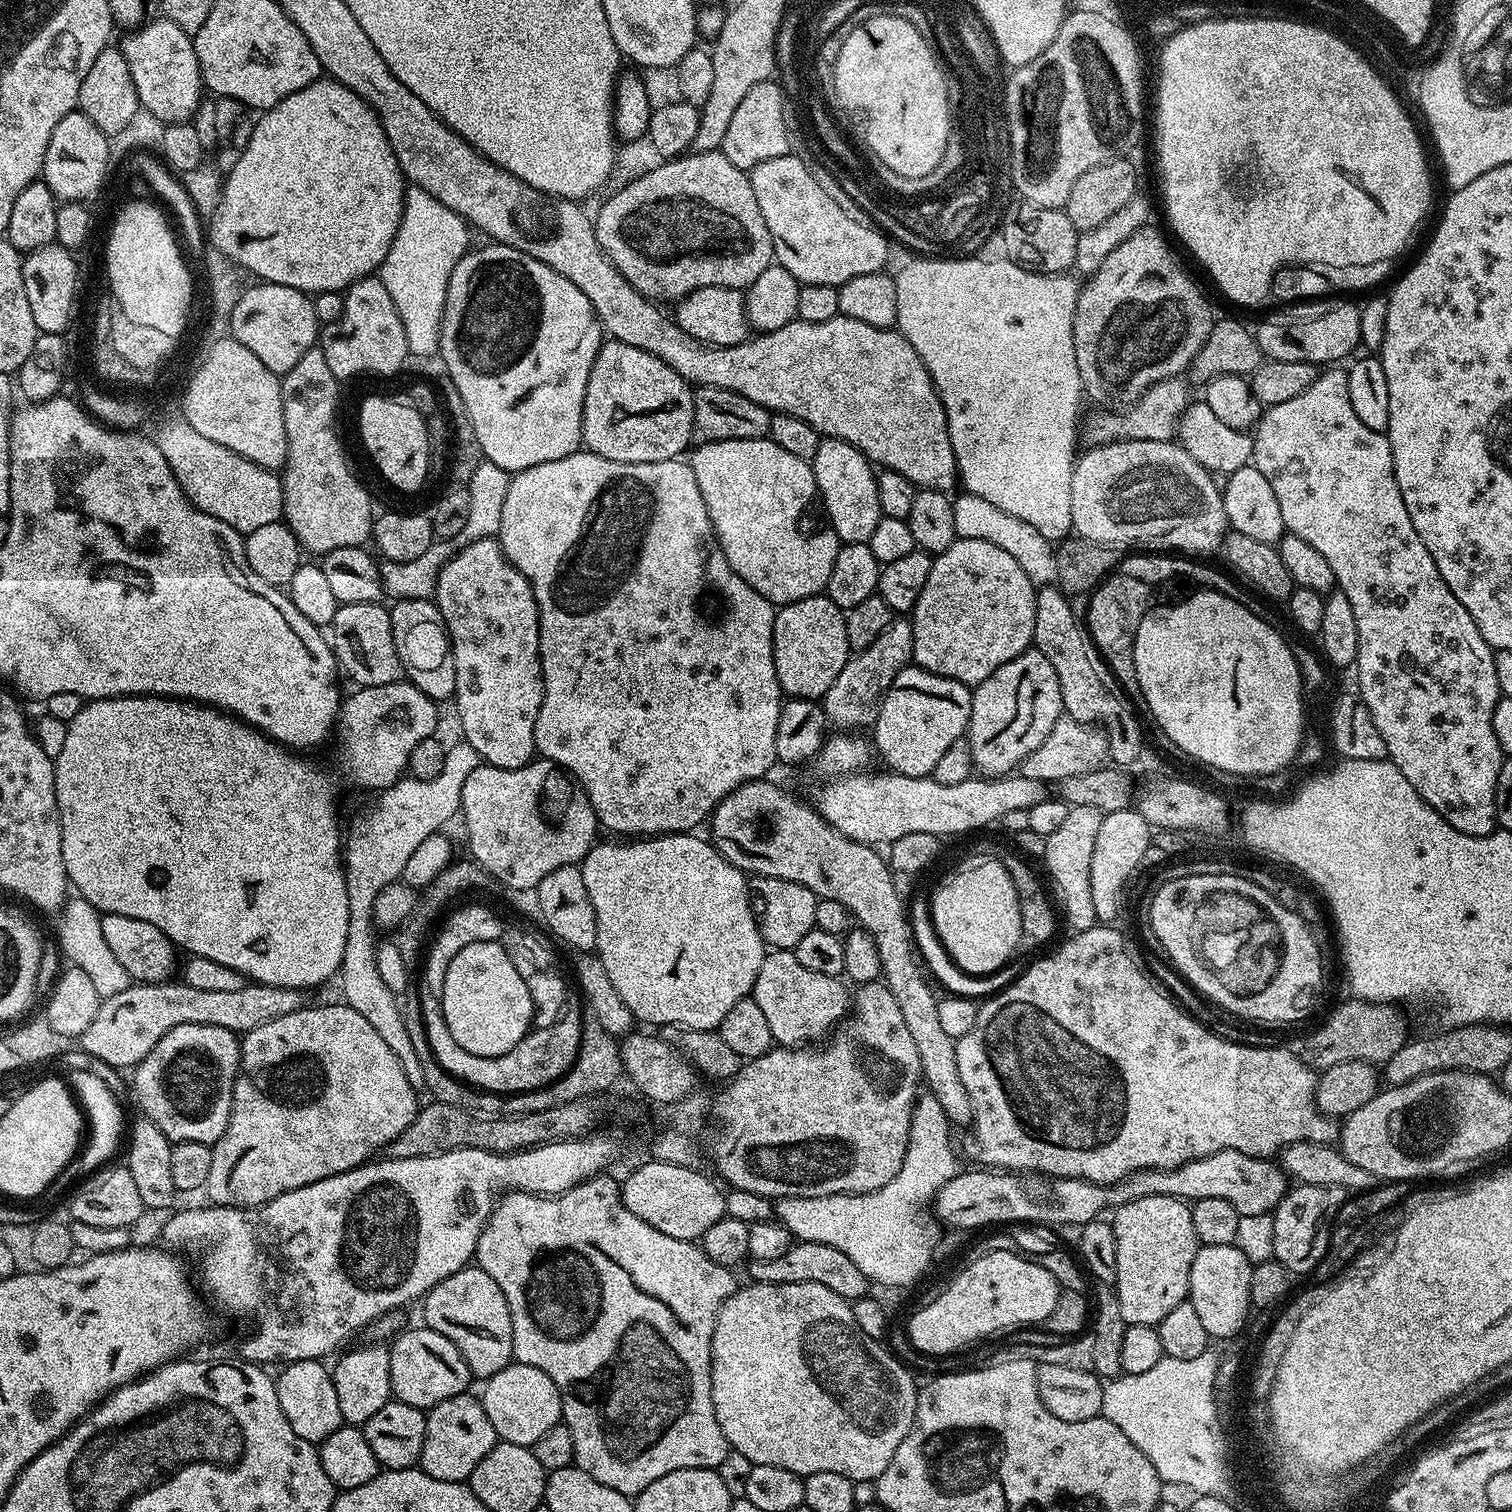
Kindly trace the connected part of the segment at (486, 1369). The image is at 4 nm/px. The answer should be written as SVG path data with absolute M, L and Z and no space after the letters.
M469 1266L450 1274L450 1278L438 1282L428 1291L423 1297L423 1304L423 1323L438 1330L438 1334L446 1334L446 1338L458 1346L473 1377L493 1376L513 1363L514 1326L510 1322L506 1294L502 1294L502 1286L498 1286L498 1282L494 1282L494 1278L480 1267Z

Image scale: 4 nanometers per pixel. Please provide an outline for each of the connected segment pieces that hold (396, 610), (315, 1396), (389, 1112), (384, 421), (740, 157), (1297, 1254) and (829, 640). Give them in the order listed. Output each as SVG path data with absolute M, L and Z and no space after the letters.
M431 599L397 600L391 605L392 633L398 658L404 667L407 683L432 700L451 701L456 694L456 667L452 653L452 640L444 627L442 614Z
M294 1360L283 1365L280 1376L275 1377L278 1406L286 1414L294 1434L306 1438L306 1442L319 1446L334 1430L344 1424L342 1410L338 1407L338 1394L334 1391L332 1373L323 1368L320 1360Z
M346 1003L320 1004L317 1008L305 1006L294 1014L286 1014L283 1018L274 1018L274 1022L266 1022L258 1026L258 1030L243 1033L240 1041L240 1075L236 1078L232 1095L230 1122L222 1138L218 1138L212 1145L210 1178L207 1183L211 1203L222 1208L259 1208L260 1205L290 1190L310 1186L310 1182L318 1182L327 1176L337 1176L369 1163L384 1147L394 1142L394 1138L398 1138L398 1134L402 1134L402 1130L406 1130L410 1122L414 1122L418 1111L416 1096L418 1096L417 1089L413 1088L410 1078L406 1078L406 1070L402 1070L402 1062L394 1058L394 1050L386 1046L386 1041L375 1032L370 1022L366 1022L366 1018L362 1018L362 1014L358 1014L358 1010L354 1010Z
M368 396L360 404L360 440L372 464L400 492L416 492L428 476L428 428L425 417L403 399Z
M775 79L758 82L758 86L754 86L750 94L746 94L746 98L742 98L719 150L723 156L730 158L730 162L734 162L734 166L738 166L738 170L751 173L758 162L789 155L788 120L784 117L784 100L786 101L785 90Z
M1296 1184L1289 1187L1287 1194L1278 1202L1272 1213L1274 1222L1274 1259L1289 1273L1308 1272L1323 1256L1330 1252L1332 1223L1338 1210L1347 1202L1349 1192L1338 1186L1310 1186Z
M827 594L802 598L793 604L783 605L774 618L774 666L778 674L780 691L788 698L820 700L834 686L834 678L842 674L850 649L846 638L845 613Z

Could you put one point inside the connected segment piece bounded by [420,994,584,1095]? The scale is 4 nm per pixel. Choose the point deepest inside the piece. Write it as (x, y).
(542, 1057)

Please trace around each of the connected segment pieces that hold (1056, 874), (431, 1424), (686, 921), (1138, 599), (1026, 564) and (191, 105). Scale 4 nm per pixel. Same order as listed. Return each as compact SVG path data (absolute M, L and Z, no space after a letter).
M1071 806L1058 830L1043 841L1044 868L1052 879L1051 891L1062 913L1063 923L1065 920L1073 933L1085 932L1098 924L1094 914L1094 898L1090 895L1090 858L1094 855L1094 838L1098 838L1103 817L1104 813L1094 806Z
M472 1394L446 1398L433 1408L427 1409L426 1438L422 1446L419 1467L424 1469L430 1478L442 1482L464 1482L472 1475L474 1466L490 1454L497 1444L498 1437L494 1426L490 1426L490 1418L486 1418L486 1410L479 1399Z
M661 834L651 838L636 838L631 842L620 842L624 844L603 844L597 842L593 844L591 850L584 855L584 859L580 861L578 867L582 874L582 882L586 882L586 894L590 894L590 902L594 906L594 918L596 919L596 947L594 949L595 955L599 956L602 966L606 966L606 974L610 977L610 982L614 982L615 988L618 989L619 996L622 997L622 1002L626 1002L626 1006L630 1006L633 1017L637 1021L645 1020L648 1024L656 1024L655 1026L663 1026L666 1024L678 1024L681 1028L693 1028L694 1030L716 1030L719 1029L722 1018L726 1018L726 1014L730 1014L732 1007L738 1002L749 999L752 995L752 987L758 978L758 970L762 970L762 962L766 955L766 945L762 934L760 933L760 925L757 917L754 915L754 904L748 901L750 897L750 884L746 879L745 873L740 869L735 868L732 863L722 855L707 839L704 840L700 834Z
M1112 574L1100 581L1096 585L1094 591L1087 597L1088 600L1088 620L1086 616L1086 627L1092 636L1096 649L1100 651L1100 656L1108 664L1113 676L1116 678L1117 684L1120 685L1123 695L1129 701L1143 701L1144 695L1140 689L1138 682L1138 670L1134 666L1134 638L1138 634L1138 626L1142 622L1142 618L1150 610L1148 599L1152 596L1153 589L1146 582L1138 582L1138 578L1130 578L1123 574Z
M964 492L953 499L954 506L954 530L959 539L978 538L982 542L991 542L998 546L998 550L1006 550L1022 570L1026 570L1028 577L1032 579L1033 585L1048 586L1056 578L1056 548L1053 541L1042 538L1030 522L1022 522L1022 518L1014 518L1014 514L1006 514L1006 510L998 510L986 498L978 498L974 494Z
M161 16L155 19L129 31L120 42L120 49L130 69L141 107L166 124L185 123L193 117L204 98L193 37L186 35L174 22Z

